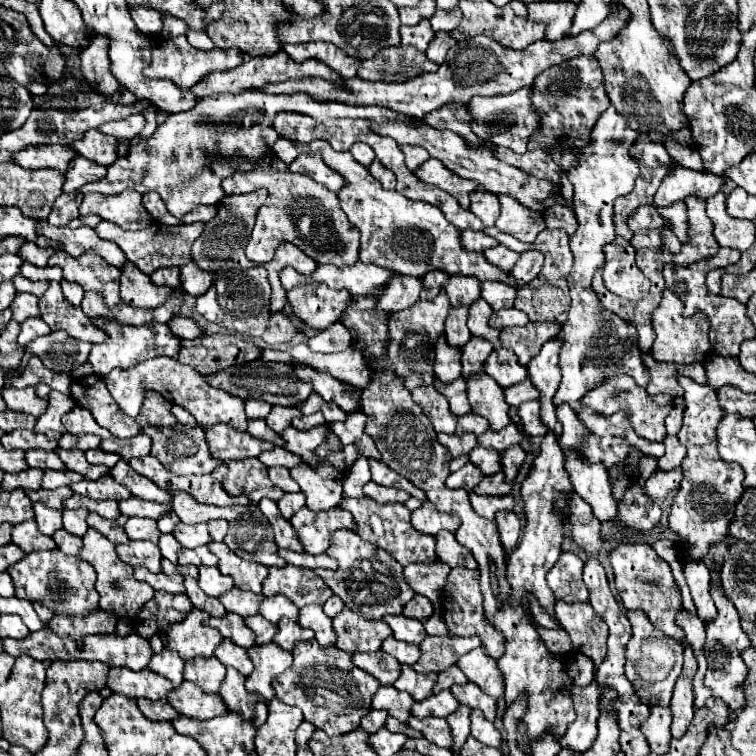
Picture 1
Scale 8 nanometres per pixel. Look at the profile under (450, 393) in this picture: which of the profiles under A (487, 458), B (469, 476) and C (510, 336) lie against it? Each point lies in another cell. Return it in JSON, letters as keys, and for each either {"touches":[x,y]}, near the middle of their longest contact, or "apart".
{"A":"apart","B":"apart","C":"apart"}

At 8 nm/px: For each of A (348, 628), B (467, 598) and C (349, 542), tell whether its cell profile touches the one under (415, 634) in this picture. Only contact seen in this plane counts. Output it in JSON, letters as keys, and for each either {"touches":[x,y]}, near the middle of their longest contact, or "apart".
{"A":{"touches":[388,625]},"B":"apart","C":{"touches":[391,614]}}

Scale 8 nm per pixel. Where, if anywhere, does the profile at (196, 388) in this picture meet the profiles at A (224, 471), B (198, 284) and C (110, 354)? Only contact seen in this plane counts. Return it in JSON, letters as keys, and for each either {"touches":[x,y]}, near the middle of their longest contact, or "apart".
{"A":"apart","B":"apart","C":{"touches":[140,362]}}

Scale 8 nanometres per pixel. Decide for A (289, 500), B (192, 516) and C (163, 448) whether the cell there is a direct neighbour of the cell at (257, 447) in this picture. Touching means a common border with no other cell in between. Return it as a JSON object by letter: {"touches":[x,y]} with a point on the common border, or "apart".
{"A":"apart","B":"apart","C":{"touches":[207,444]}}

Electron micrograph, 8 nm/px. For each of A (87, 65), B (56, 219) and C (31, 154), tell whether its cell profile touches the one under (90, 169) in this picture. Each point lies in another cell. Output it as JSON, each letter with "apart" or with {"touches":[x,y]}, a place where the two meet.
{"A":"apart","B":{"touches":[70,192]},"C":{"touches":[69,163]}}

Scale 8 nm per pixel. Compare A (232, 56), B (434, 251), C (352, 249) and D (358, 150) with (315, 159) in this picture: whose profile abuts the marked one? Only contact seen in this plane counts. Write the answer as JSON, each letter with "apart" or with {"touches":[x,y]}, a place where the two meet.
{"A":"apart","B":{"touches":[328,165]},"C":{"touches":[312,179]},"D":"apart"}

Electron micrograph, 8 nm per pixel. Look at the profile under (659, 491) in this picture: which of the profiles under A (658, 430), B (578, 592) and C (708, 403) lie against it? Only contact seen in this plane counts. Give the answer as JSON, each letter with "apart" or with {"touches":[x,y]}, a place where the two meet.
{"A":"apart","B":"apart","C":{"touches":[682,477]}}

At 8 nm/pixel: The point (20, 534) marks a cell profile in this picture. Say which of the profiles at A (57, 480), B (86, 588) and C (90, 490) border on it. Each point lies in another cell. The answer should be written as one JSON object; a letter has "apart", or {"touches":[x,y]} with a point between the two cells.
{"A":"apart","B":{"touches":[40,550]},"C":"apart"}

